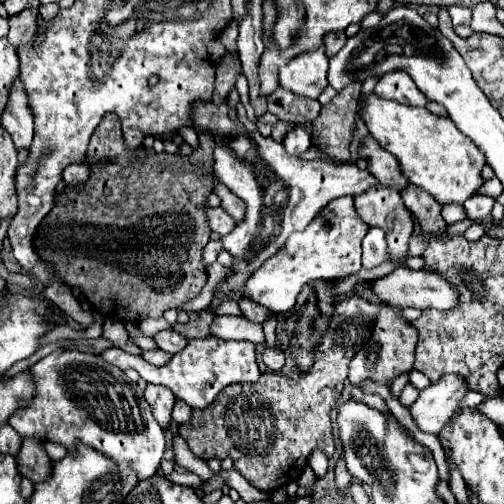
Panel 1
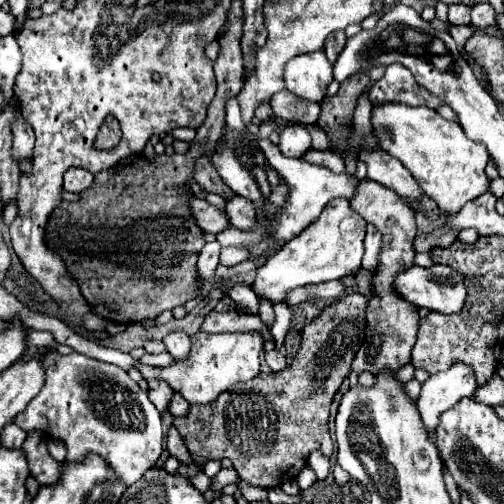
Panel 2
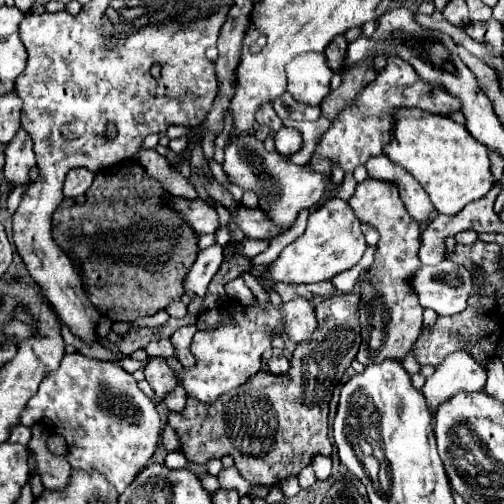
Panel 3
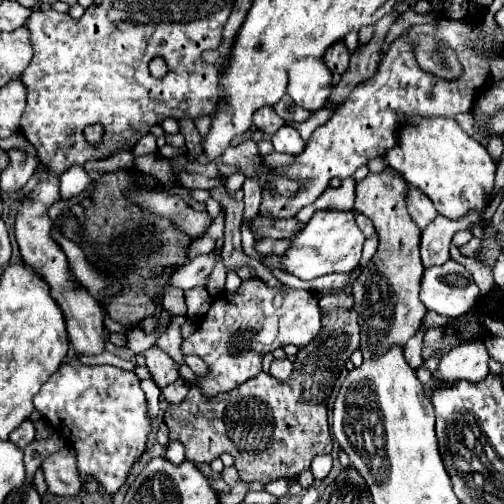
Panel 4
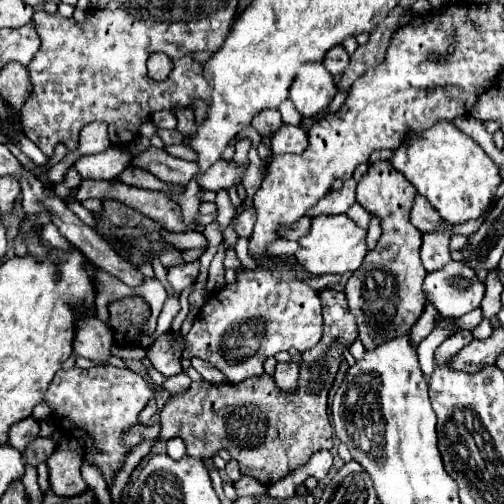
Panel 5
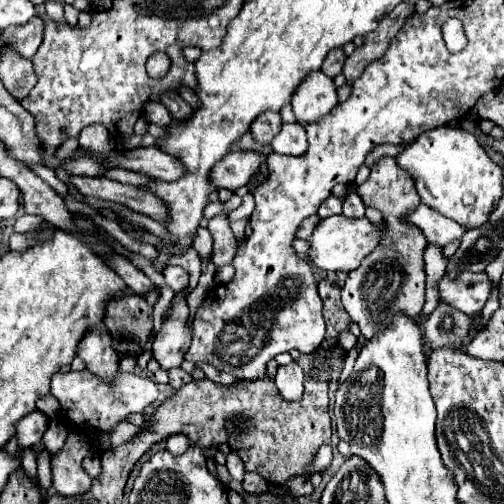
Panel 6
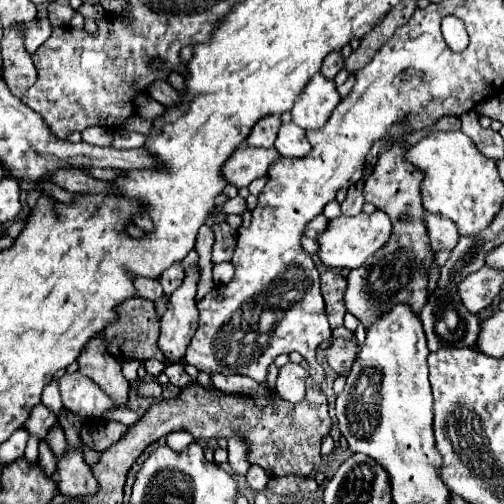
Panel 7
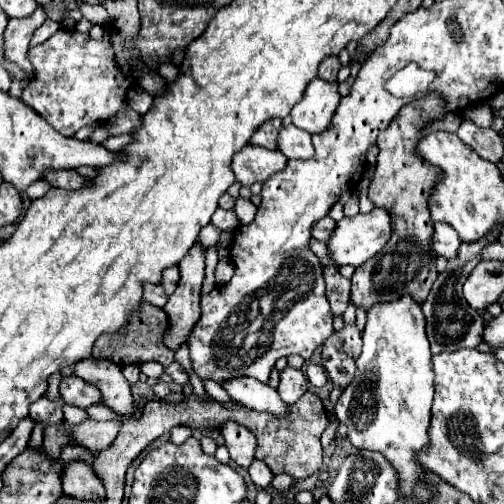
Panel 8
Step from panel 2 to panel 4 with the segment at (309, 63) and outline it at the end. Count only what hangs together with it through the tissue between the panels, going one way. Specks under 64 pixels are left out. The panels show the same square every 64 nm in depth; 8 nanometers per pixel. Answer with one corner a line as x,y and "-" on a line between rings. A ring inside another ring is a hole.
300,58
288,68
288,94
306,110
320,110
332,92
332,72
324,60

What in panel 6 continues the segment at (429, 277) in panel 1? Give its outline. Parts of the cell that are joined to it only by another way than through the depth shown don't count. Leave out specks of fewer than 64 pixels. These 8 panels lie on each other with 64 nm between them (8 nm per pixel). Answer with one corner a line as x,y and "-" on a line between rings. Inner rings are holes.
460,272
454,280
448,278
448,274
444,274
442,280
438,282
440,302
448,304
450,308
458,308
468,316
474,316
482,310
490,292
492,282
484,272
482,274

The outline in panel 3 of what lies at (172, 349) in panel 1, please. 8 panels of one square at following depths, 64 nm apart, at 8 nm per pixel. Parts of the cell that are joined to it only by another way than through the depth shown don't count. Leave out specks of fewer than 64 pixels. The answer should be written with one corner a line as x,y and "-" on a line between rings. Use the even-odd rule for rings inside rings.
184,326
184,328
176,330
176,332
170,336
170,342
172,342
172,346
174,346
176,358
178,358
180,364
186,366
186,368
190,368
190,366
196,362
196,360
192,358
192,354
190,354
190,340
192,340
194,332
196,332
196,326

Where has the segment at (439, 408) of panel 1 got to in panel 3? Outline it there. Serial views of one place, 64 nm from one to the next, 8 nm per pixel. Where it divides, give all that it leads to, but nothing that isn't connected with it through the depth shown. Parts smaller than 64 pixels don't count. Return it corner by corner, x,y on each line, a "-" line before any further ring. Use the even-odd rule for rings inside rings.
460,350
452,352
436,368
436,372
430,378
426,378
426,384
422,386
420,392
434,416
436,408
440,408
444,400
456,396
456,392
476,392
484,388
484,384
486,384
484,366
480,366
468,352

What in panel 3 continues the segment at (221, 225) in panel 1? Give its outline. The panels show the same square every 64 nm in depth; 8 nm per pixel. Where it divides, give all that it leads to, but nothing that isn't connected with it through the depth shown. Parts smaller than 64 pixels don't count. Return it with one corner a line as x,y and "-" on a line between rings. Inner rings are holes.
174,198
170,206
172,210
186,216
188,224
196,230
196,234
214,234
220,228
216,210
202,198
194,198
194,200

